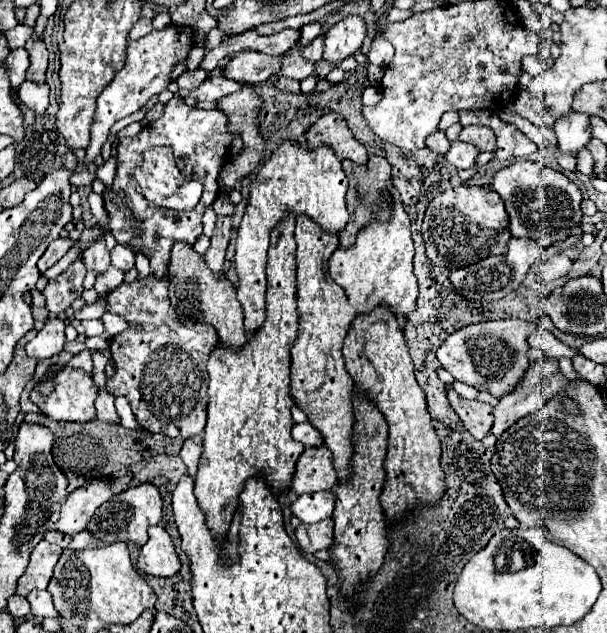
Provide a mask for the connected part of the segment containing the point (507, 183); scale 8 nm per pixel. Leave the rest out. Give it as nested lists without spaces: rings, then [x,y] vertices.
[[[522,160],[498,170],[492,180],[492,188],[506,204],[506,212],[510,216],[508,230],[514,238],[528,238],[538,242],[542,248],[548,248],[568,240],[572,228],[580,226],[582,222],[580,188],[570,182],[562,172],[546,168],[538,162]]]

